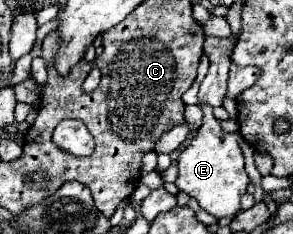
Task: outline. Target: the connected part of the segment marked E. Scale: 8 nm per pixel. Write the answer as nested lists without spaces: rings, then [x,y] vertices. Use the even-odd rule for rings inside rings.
[[[201,103],[203,125],[195,133],[189,147],[179,155],[179,177],[175,185],[179,191],[191,195],[207,213],[215,217],[235,217],[241,211],[241,195],[247,193],[249,177],[245,173],[243,153],[239,147],[239,133],[223,133],[219,121],[213,117],[213,108]]]

